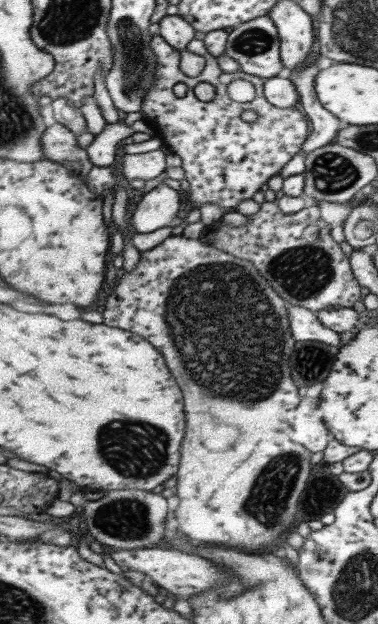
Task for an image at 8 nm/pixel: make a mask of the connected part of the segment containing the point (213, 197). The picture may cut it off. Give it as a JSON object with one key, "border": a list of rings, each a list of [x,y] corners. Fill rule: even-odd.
{"border":[[[158,34],[154,36],[151,46],[159,56],[159,68],[157,68],[157,77],[159,80],[157,80],[157,84],[152,87],[151,92],[145,98],[142,110],[146,116],[144,119],[153,125],[154,130],[156,130],[156,137],[160,137],[163,140],[164,146],[168,146],[172,153],[182,158],[185,178],[191,184],[189,200],[193,203],[194,208],[200,209],[204,205],[216,204],[220,208],[221,213],[236,211],[236,206],[242,200],[254,198],[254,194],[258,190],[263,191],[268,178],[278,174],[280,168],[300,150],[300,146],[303,146],[309,136],[306,120],[302,118],[302,114],[294,106],[290,108],[276,108],[272,106],[264,98],[265,79],[248,74],[240,69],[233,73],[222,72],[220,66],[218,66],[217,56],[213,55],[207,49],[207,44],[203,40],[194,39],[186,48],[188,52],[204,56],[207,60],[207,65],[204,67],[202,74],[195,77],[184,74],[184,71],[181,69],[183,51],[166,42],[166,39],[162,35]],[[239,78],[252,81],[252,84],[257,88],[256,98],[251,103],[236,102],[228,92],[229,84]],[[178,82],[184,82],[188,86],[184,97],[178,97],[174,94],[174,86]],[[201,82],[209,82],[216,86],[217,95],[211,102],[196,98],[194,88]],[[246,110],[256,112],[258,115],[256,121],[246,123],[240,118],[242,112],[246,112]]]}

